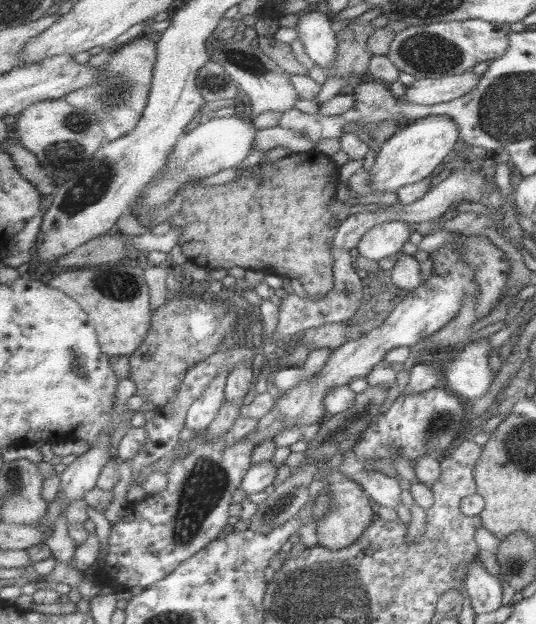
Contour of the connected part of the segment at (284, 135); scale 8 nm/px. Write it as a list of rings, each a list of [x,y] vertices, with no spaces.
[[[274,126],[269,128],[258,129],[254,133],[254,145],[252,150],[259,150],[260,152],[266,152],[276,146],[283,146],[288,148],[292,153],[306,152],[315,145],[306,140],[302,134],[290,130],[290,128],[282,128],[282,126]]]

